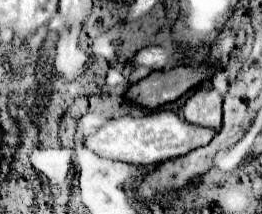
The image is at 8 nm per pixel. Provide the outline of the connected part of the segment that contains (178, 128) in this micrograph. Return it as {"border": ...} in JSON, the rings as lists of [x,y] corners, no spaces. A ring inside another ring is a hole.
{"border":[[[153,111],[145,113],[143,117],[117,117],[103,123],[93,135],[83,139],[83,145],[89,147],[99,157],[107,157],[113,161],[123,161],[131,165],[159,165],[167,159],[175,159],[179,155],[189,153],[195,147],[207,145],[213,139],[215,131],[197,127],[175,115],[173,111]]]}

